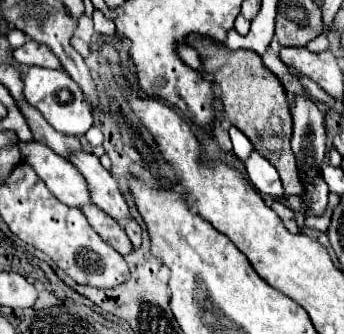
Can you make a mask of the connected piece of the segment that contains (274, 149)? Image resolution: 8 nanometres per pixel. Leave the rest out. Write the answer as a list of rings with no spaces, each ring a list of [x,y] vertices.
[[[200,34],[186,36],[186,42],[196,48],[204,72],[212,74],[214,84],[220,88],[218,102],[222,104],[222,110],[228,114],[230,124],[244,132],[252,142],[254,150],[278,170],[286,194],[302,194],[294,154],[290,150],[292,116],[280,80],[262,64],[260,56],[252,50],[228,50],[220,42],[212,42],[212,38]]]

